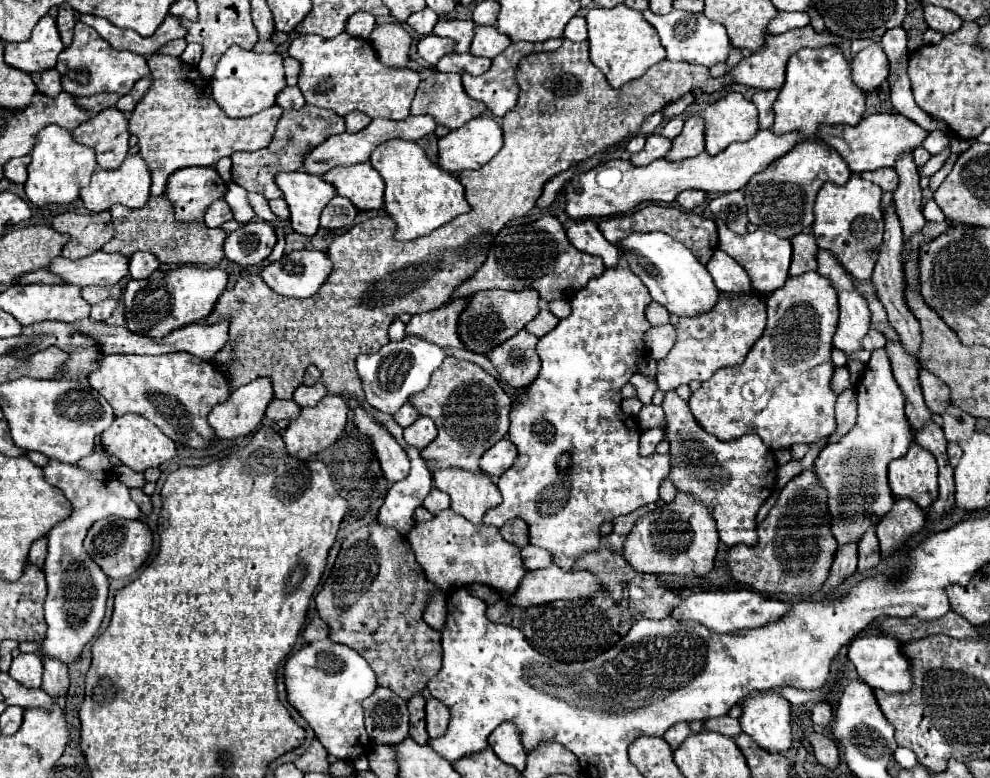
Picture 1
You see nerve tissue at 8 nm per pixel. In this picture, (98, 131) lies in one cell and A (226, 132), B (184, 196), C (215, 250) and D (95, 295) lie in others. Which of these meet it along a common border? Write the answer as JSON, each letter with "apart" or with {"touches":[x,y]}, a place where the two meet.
{"A":{"touches":[128,124]},"B":"apart","C":"apart","D":"apart"}

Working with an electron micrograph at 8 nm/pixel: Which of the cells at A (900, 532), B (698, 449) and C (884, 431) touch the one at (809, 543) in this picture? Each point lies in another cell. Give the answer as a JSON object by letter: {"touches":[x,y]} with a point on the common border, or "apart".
{"A":"apart","B":{"touches":[748,545]},"C":{"touches":[826,506]}}

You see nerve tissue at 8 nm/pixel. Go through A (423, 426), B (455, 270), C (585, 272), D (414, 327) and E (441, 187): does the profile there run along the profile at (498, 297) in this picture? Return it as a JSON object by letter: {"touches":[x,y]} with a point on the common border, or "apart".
{"A":"apart","B":"apart","C":{"touches":[509,290]},"D":{"touches":[457,324]},"E":"apart"}

